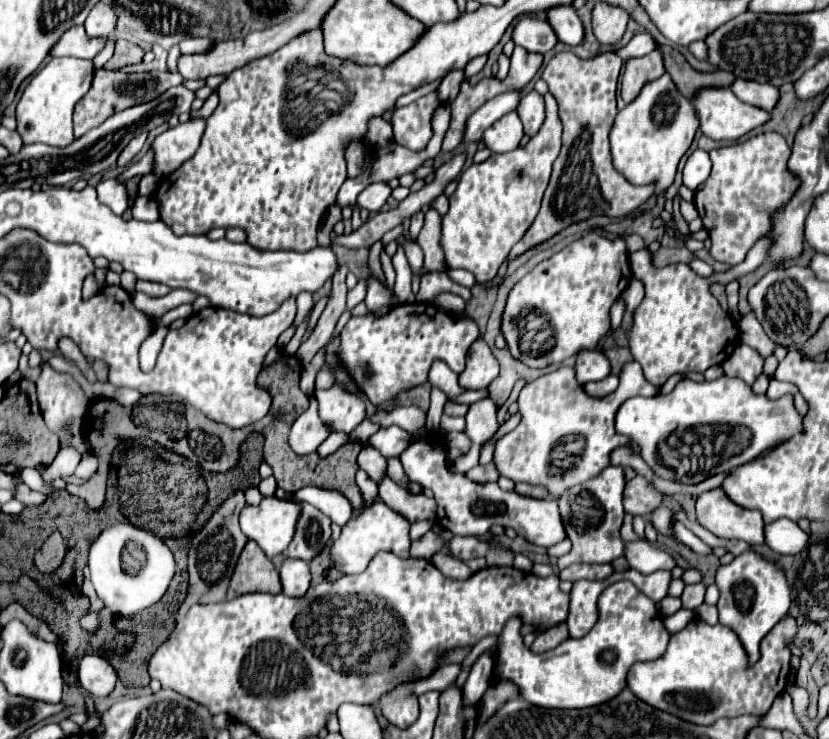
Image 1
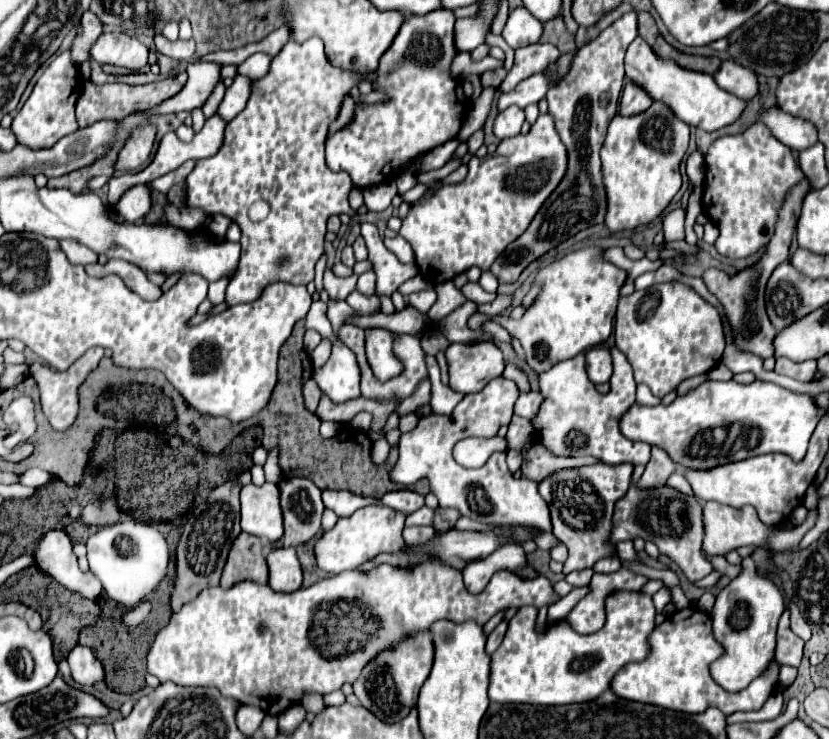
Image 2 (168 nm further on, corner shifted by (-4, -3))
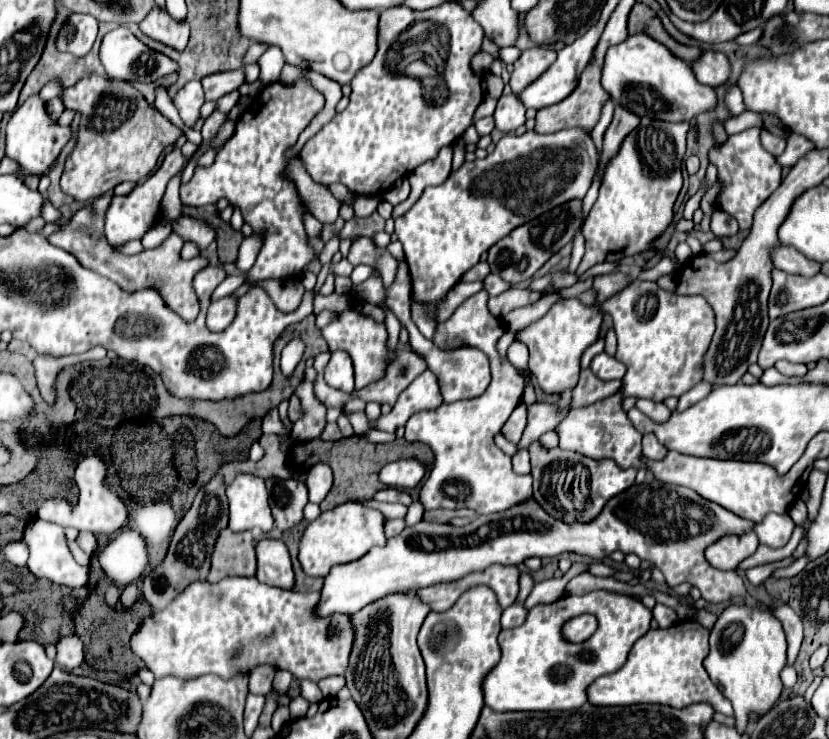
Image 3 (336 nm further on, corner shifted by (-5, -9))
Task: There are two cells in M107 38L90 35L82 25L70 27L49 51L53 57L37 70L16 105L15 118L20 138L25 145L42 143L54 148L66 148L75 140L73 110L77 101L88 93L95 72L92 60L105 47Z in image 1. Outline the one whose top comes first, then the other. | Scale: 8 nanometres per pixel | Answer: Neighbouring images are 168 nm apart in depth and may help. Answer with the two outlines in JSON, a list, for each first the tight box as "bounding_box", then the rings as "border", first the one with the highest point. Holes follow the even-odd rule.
[{"bounding_box":[49,25,107,60],"border":[[[82,25],[70,27],[49,51],[50,57],[72,57],[93,60],[105,47],[107,38],[97,38],[90,35]]]},{"bounding_box":[15,57,94,148],"border":[[[54,57],[37,70],[16,105],[15,118],[20,138],[25,145],[42,143],[54,148],[66,148],[75,140],[73,110],[77,101],[88,93],[94,75],[91,59]]]}]

